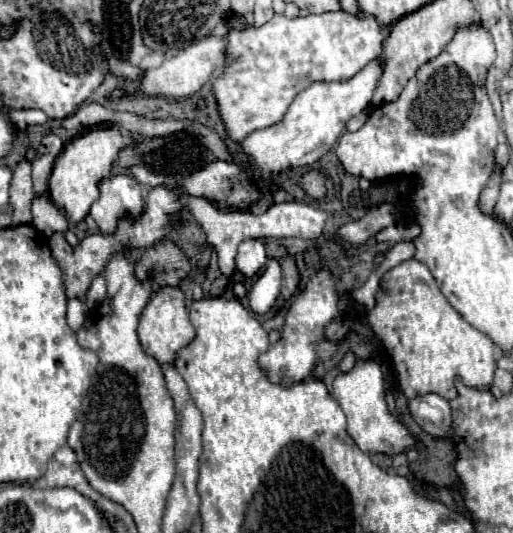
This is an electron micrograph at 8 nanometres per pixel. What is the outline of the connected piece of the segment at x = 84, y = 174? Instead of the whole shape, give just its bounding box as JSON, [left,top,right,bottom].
[48,124,142,224]

